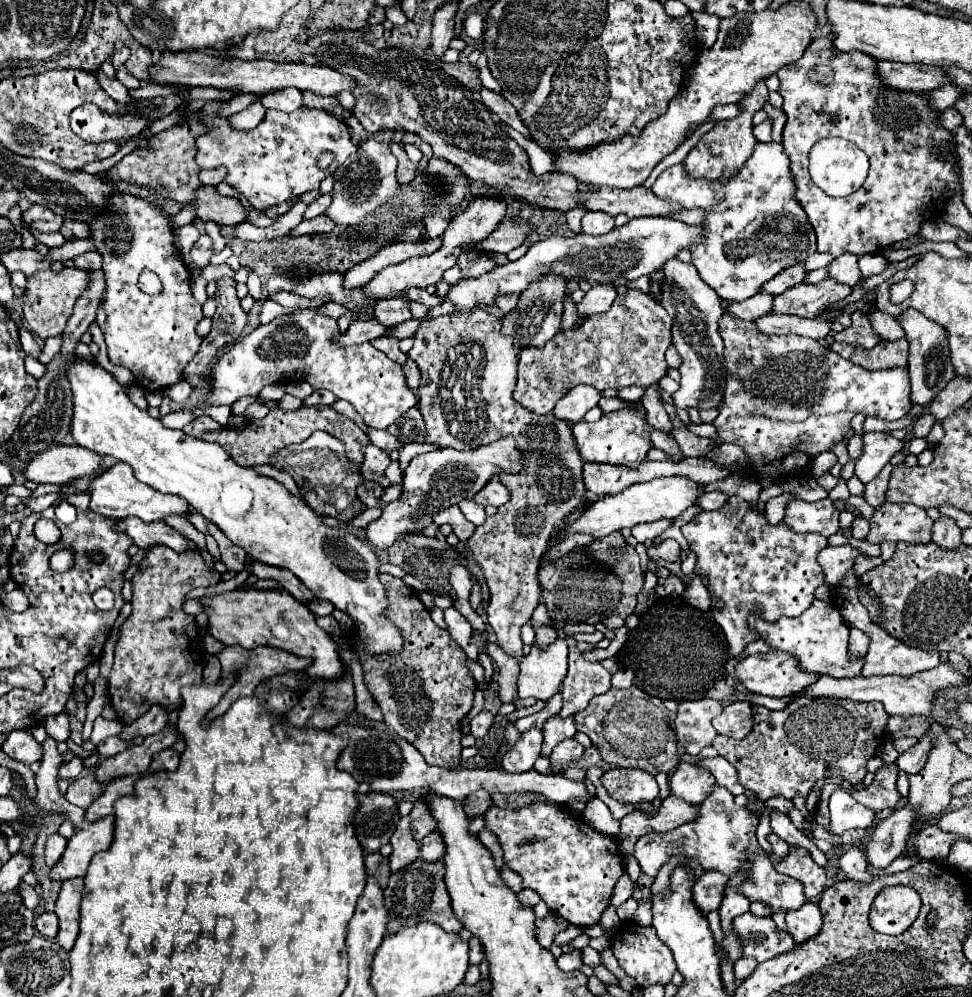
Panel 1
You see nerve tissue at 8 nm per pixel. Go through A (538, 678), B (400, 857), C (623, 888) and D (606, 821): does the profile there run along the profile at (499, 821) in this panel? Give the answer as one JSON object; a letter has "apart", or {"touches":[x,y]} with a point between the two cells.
{"A":"apart","B":"apart","C":{"touches":[614,886]},"D":{"touches":[595,828]}}

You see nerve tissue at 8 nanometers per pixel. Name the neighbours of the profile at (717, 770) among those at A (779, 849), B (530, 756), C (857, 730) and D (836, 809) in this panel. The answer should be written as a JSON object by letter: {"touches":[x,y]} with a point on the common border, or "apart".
{"A":"apart","B":"apart","C":{"touches":[734,769]},"D":"apart"}

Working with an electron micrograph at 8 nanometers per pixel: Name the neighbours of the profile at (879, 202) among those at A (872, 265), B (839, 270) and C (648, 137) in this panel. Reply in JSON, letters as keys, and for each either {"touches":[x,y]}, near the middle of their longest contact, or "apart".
{"A":{"touches":[869,252]},"B":{"touches":[847,252]},"C":{"touches":[798,58]}}

